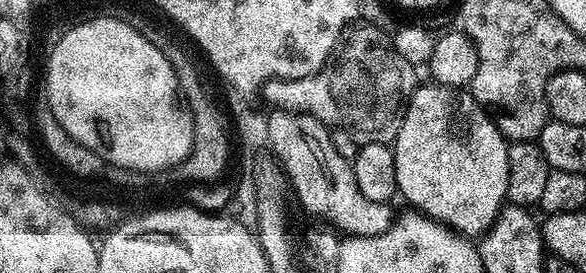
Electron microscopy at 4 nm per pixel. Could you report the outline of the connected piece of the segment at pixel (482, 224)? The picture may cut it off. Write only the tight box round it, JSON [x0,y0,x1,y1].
[391,82,509,238]

